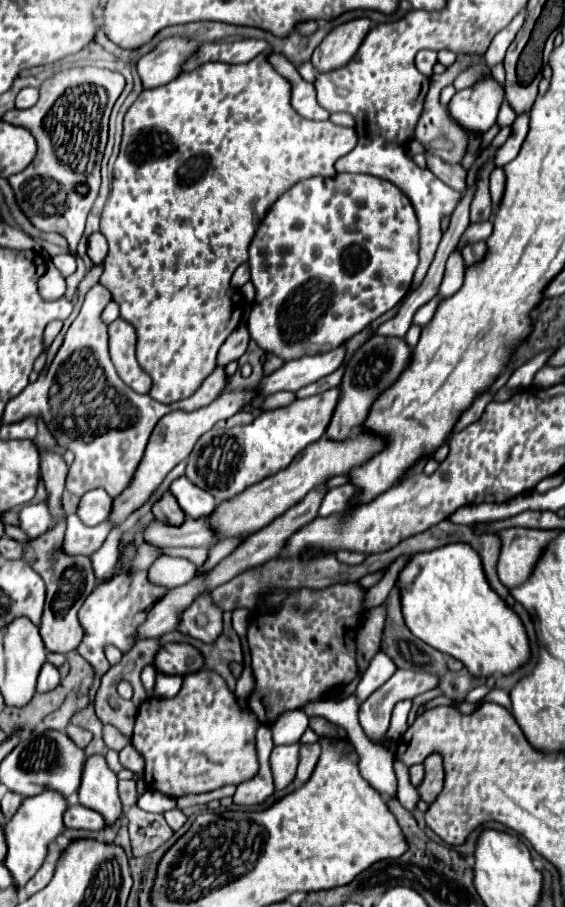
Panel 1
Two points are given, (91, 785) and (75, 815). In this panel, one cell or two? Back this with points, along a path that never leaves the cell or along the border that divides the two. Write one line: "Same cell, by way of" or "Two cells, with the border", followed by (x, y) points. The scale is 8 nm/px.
Two cells, with the border (75, 800), (81, 806), (100, 813), (106, 828)

